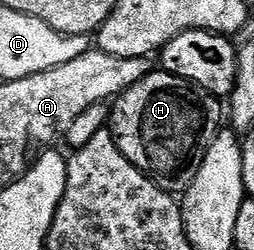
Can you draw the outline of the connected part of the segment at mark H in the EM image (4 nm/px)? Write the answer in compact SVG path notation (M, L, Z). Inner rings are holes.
M152 70L141 82L116 96L109 108L109 127L115 144L133 167L146 172L161 190L182 194L197 178L213 138L221 131L225 108L220 97L203 91L185 78Z

